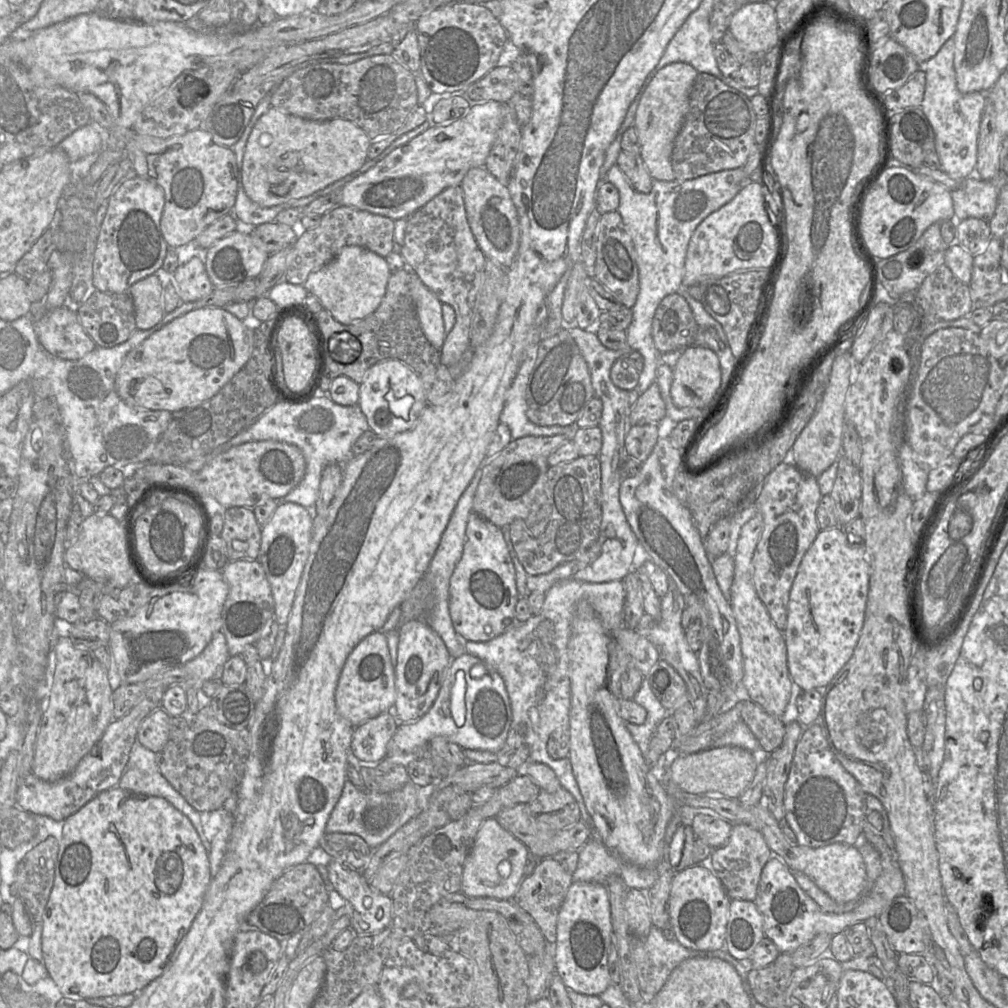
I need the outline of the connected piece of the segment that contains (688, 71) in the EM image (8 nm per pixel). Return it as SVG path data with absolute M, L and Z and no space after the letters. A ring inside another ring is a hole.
M675 62L659 70L647 85L638 104L633 127L640 144L640 156L654 180L676 180L671 154L689 106L689 95L698 71L684 62Z

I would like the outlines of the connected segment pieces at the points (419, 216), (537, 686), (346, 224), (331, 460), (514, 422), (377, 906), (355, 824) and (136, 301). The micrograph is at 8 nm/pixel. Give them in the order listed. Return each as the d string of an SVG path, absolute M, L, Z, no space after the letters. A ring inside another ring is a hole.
M460 185L444 189L407 218L400 255L409 269L414 270L438 300L452 306L455 311L455 324L446 335L440 350L441 363L450 367L470 348L473 307L487 260L468 224L464 194Z
M575 579L561 581L552 586L545 593L545 601L541 611L531 617L524 623L519 622L516 618L511 620L511 624L507 626L508 631L500 636L487 642L467 641L465 643L465 651L492 667L503 679L512 710L512 722L510 730L503 749L497 753L463 749L463 753L468 763L491 763L498 762L503 764L510 752L526 745L530 750L529 760L537 763L542 763L550 767L558 778L561 786L571 793L574 797L581 813L583 820L589 827L593 829L592 818L586 810L582 794L578 783L572 771L572 765L568 757L561 759L553 759L547 752L547 741L556 729L562 731L569 730L569 711L571 704L571 683L569 670L568 642L571 631L571 621L575 611L575 607L579 601L586 601L595 611L597 617L602 622L603 627L612 633L621 629L624 625L624 600L625 590L622 581L610 581L605 583L588 583L581 582ZM524 723L527 726L525 735L519 735L517 727Z
M338 206L322 216L320 224L299 234L287 255L285 281L303 285L313 271L332 261L343 247L359 246L385 258L393 252L394 220L357 208Z
M314 397L303 404L290 404L278 401L253 424L234 436L226 443L218 446L210 453L190 460L183 466L198 473L211 459L233 446L251 441L274 440L297 446L303 453L306 471L301 482L287 495L277 500L279 503L293 502L306 508L314 508L319 494L320 481L324 468L329 464L344 465L353 457L352 446L357 438L369 430L365 414L359 405L344 406L335 403L330 397Z
M528 351L506 393L499 422L508 426L512 440L526 436L550 437L564 435L572 441L576 429L579 429L575 425L539 426L532 423L526 415L526 387L535 359L536 351Z
M337 860L330 861L327 869L337 896L352 906L351 928L357 936L377 934L390 924L393 907L390 895L374 891L359 872L345 868Z
M346 779L341 797L327 821L326 833L346 833L360 836L371 849L377 849L397 830L427 808L426 790L431 787L417 786L412 782L391 793L360 790Z
M155 274L134 283L128 293L133 301L138 330L150 329L162 320L166 313L164 291Z

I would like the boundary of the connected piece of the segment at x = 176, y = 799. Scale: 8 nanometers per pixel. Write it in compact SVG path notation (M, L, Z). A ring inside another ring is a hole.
M126 768L117 787L134 793L160 797L167 800L191 821L207 853L211 850L210 843L203 831L200 813L171 786L160 772L147 773L137 769Z

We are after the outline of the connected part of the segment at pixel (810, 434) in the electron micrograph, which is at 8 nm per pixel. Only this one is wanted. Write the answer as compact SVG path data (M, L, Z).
M850 351L839 354L833 362L828 386L808 424L802 430L791 449L789 460L800 470L818 478L842 454L842 439L845 424L845 401L856 369Z

